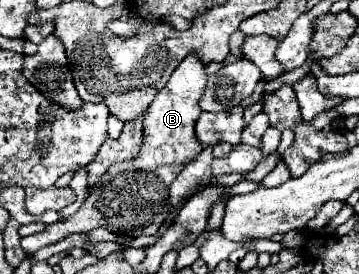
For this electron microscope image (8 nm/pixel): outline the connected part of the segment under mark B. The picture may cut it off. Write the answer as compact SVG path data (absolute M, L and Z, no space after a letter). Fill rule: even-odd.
M190 54L172 72L168 84L158 92L154 102L144 114L144 142L140 154L130 162L114 164L102 174L100 182L92 188L90 198L80 210L64 222L48 224L42 232L20 240L24 252L36 252L42 246L56 244L74 232L90 232L94 228L106 228L118 236L154 236L164 226L170 214L170 184L182 172L182 168L202 152L202 146L194 134L196 118L200 116L200 96L204 94L206 74L200 60Z

